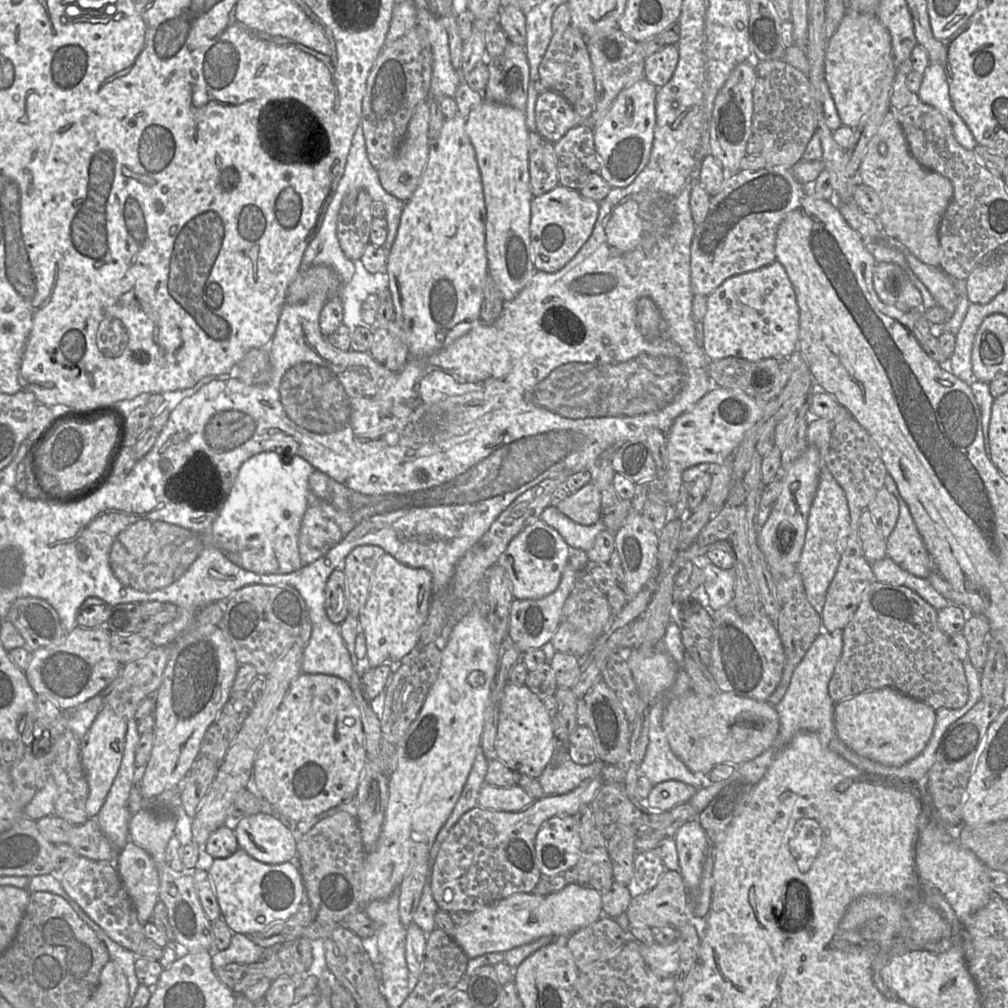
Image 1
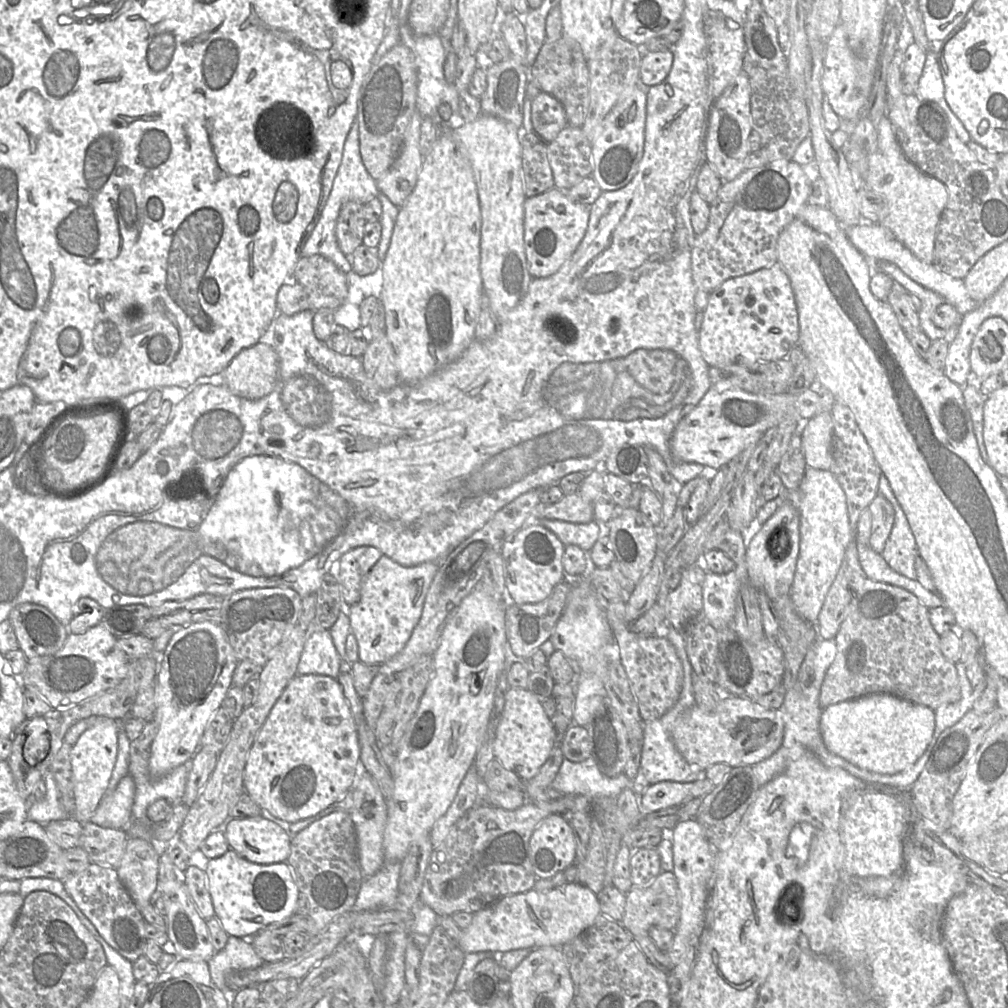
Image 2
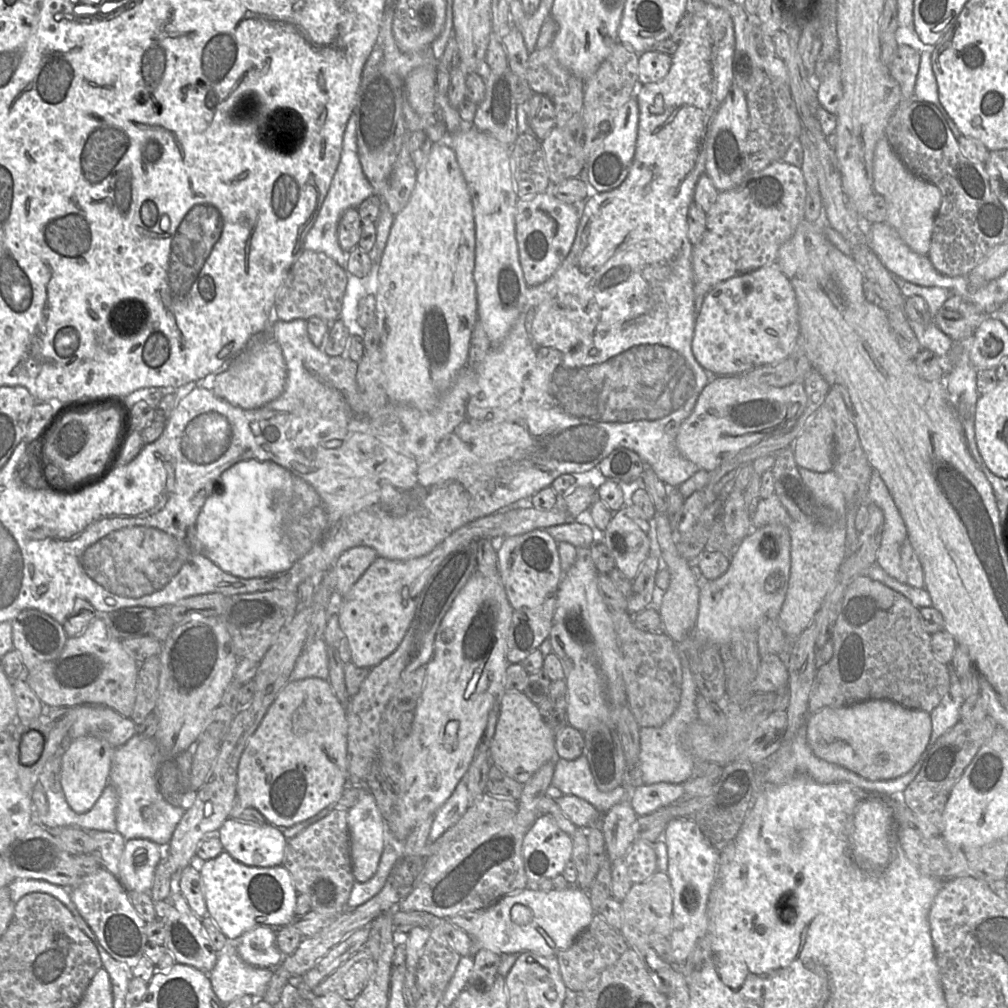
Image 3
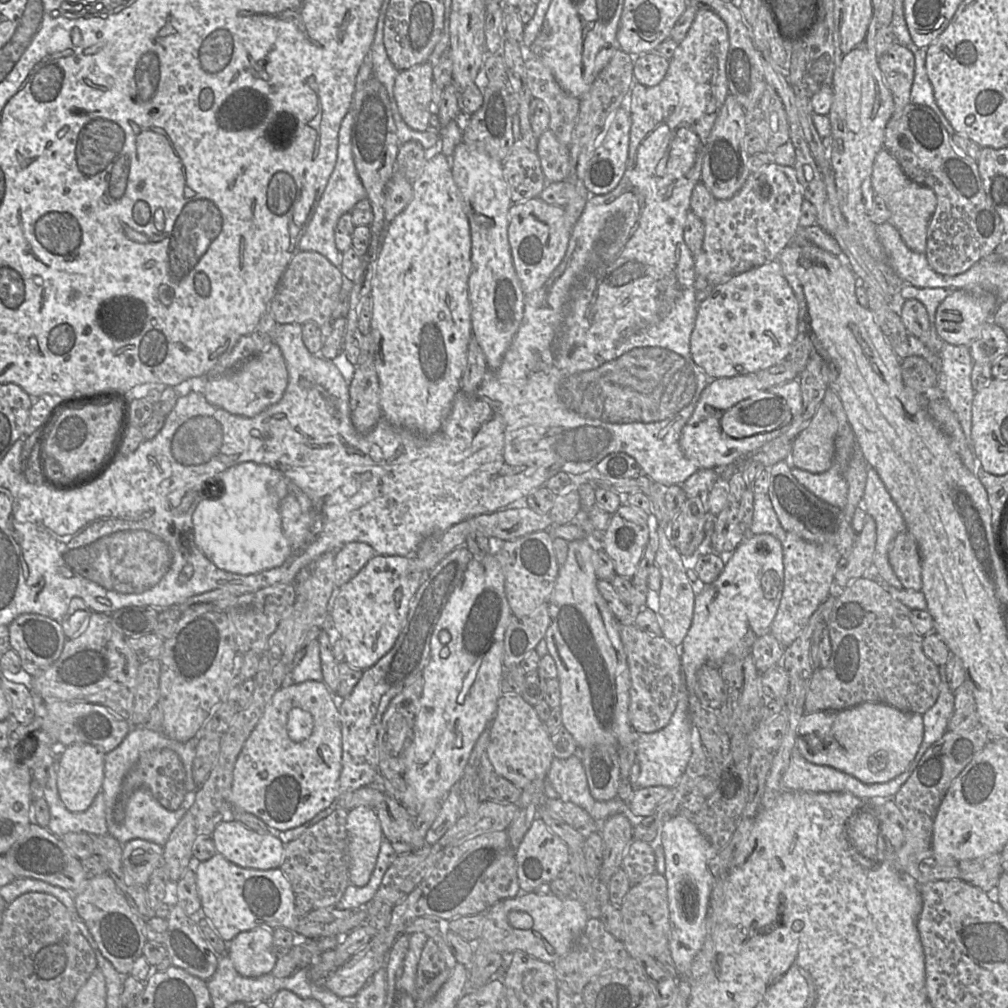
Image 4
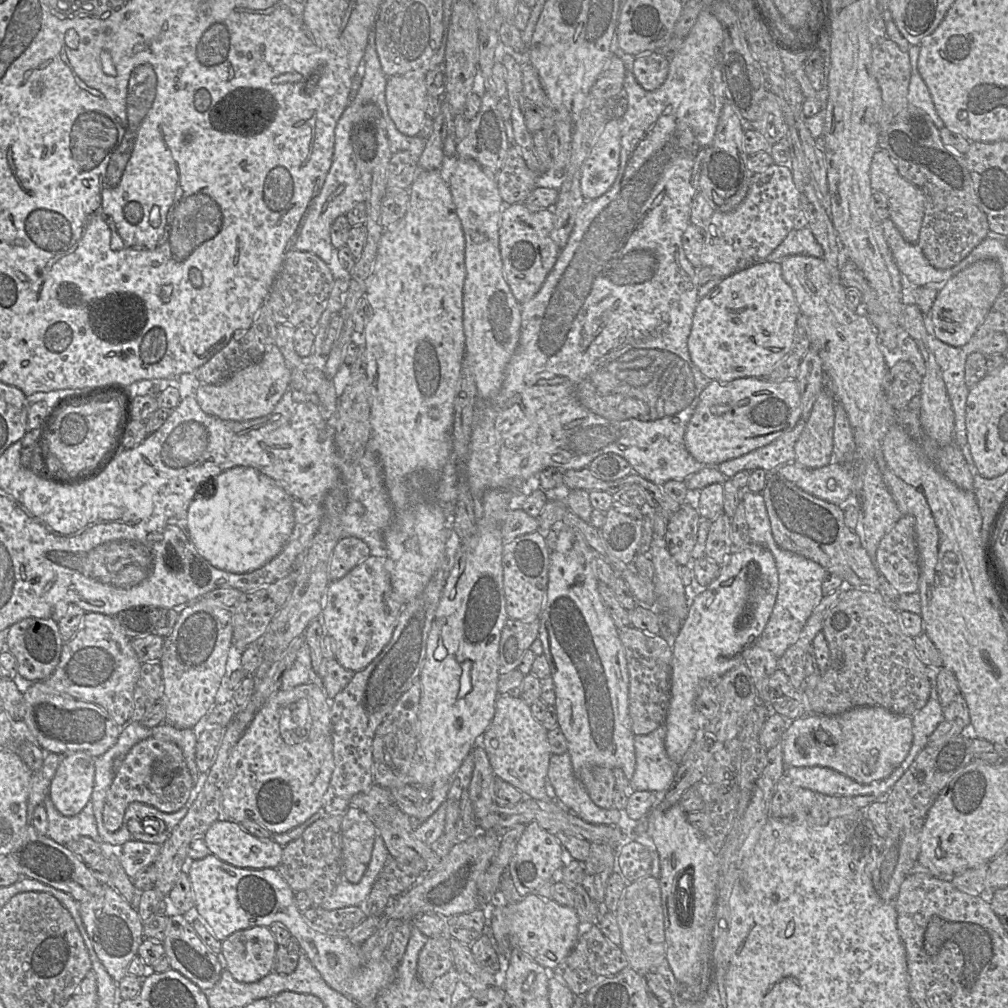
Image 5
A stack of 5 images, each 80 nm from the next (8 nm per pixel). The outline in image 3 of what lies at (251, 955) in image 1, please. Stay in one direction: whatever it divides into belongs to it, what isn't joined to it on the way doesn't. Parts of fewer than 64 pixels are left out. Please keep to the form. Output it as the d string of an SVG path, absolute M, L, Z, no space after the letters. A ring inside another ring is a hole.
M230 940L218 952L214 968L209 972L212 988L222 1004L251 995L262 999L274 969L250 965L242 960L237 950L238 940Z

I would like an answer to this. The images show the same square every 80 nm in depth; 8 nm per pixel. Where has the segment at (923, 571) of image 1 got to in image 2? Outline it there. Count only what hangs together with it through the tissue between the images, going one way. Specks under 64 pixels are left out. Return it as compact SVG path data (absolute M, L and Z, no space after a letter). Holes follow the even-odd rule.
M883 474L879 479L878 494L891 503L895 512L890 535L879 554L895 572L907 578L916 579L915 560L919 554L915 537L903 509L894 496L889 481Z

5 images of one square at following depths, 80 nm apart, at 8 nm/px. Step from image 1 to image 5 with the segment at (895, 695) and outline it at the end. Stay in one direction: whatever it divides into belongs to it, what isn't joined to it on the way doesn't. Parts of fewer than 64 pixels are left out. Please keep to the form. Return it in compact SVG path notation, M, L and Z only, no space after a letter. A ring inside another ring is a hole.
M861 706L834 716L808 714L791 721L780 743L785 767L826 767L854 781L870 783L888 777L906 758L912 741L911 716L895 714L880 706Z

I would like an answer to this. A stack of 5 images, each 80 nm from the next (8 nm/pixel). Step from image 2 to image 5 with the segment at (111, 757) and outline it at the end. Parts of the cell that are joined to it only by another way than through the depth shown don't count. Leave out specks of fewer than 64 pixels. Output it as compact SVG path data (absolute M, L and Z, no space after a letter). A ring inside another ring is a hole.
M82 751L61 755L48 797L63 816L77 815L90 801L95 779L95 758Z

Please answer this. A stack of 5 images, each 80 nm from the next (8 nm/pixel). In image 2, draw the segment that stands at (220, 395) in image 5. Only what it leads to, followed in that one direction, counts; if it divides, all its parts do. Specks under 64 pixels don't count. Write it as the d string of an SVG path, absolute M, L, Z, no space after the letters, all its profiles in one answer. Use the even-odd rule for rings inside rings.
M258 342L238 353L223 373L224 385L232 394L258 400L274 390L279 358L271 345Z

